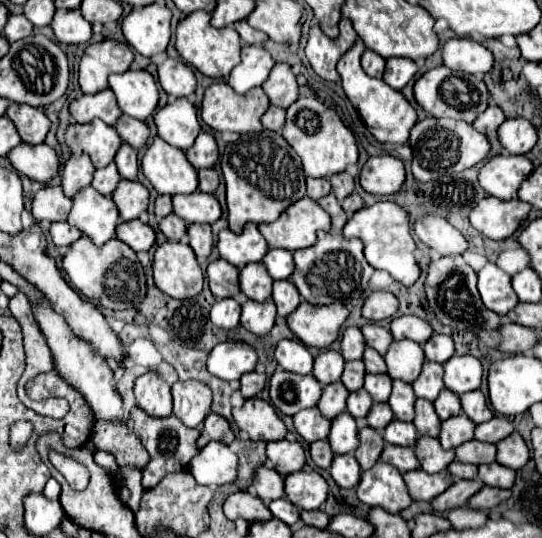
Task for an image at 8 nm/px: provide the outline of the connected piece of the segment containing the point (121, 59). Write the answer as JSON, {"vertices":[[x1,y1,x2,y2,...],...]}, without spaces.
{"vertices":[[103,40,87,46,79,62,79,86,83,94,101,92,107,86,107,76,125,72,133,62,133,50,115,40]]}

